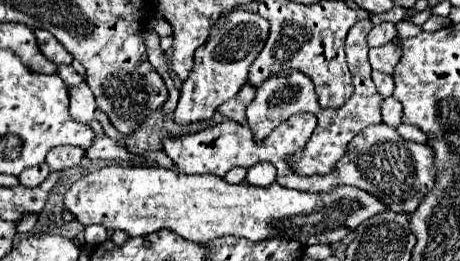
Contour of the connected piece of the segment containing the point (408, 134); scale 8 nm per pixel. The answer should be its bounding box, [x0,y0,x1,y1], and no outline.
[397,125,427,143]

